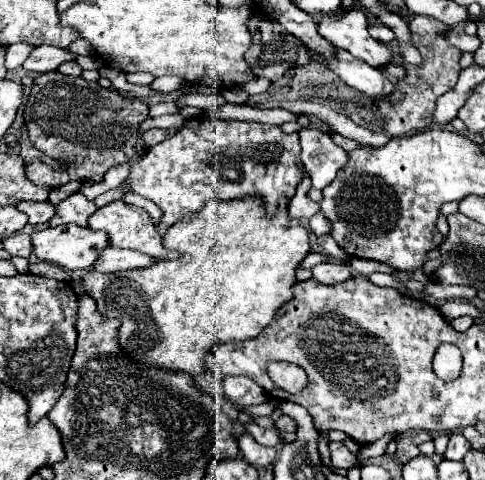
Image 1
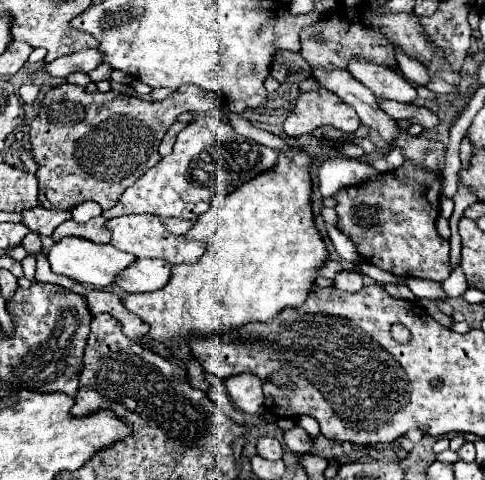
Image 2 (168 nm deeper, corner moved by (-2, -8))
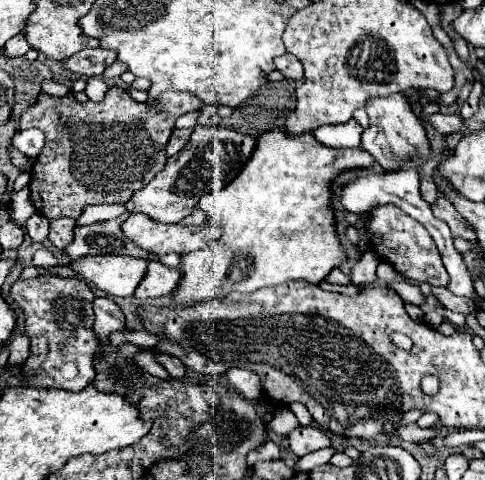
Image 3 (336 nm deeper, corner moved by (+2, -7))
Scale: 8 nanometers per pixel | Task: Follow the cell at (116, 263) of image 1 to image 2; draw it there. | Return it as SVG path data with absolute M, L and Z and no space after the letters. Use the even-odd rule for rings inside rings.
M142 258L116 276L116 286L124 292L152 292L168 282L170 268L172 266L166 260Z

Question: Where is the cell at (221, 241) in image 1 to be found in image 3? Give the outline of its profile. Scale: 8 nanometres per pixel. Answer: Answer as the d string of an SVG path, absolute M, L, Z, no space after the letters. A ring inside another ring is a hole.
M274 127L258 137L258 143L244 165L244 171L224 189L212 191L200 199L200 207L208 213L212 227L222 227L220 239L208 247L188 253L182 259L182 281L176 287L174 301L194 305L232 291L256 291L260 287L280 285L286 281L308 281L318 285L334 267L348 261L336 233L336 217L332 207L332 181L350 169L372 169L374 159L362 149L332 149L316 141L314 133L288 135L284 127Z

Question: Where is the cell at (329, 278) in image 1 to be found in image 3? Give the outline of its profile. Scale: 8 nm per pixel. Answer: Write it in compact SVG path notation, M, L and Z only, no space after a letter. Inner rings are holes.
M364 251L364 255L360 257L360 261L354 265L352 269L352 283L358 285L358 287L366 287L366 285L372 285L376 283L376 267L378 267L378 259L376 259L376 253L374 251Z

